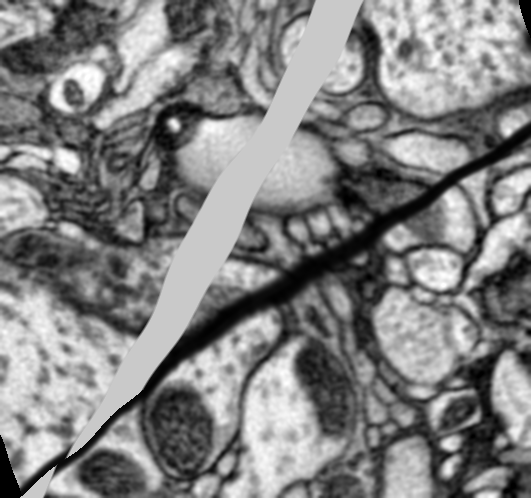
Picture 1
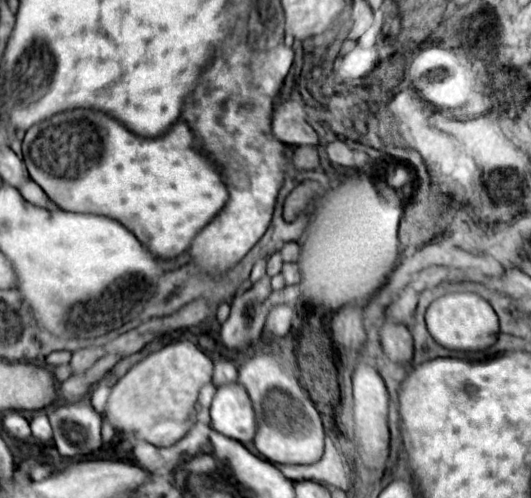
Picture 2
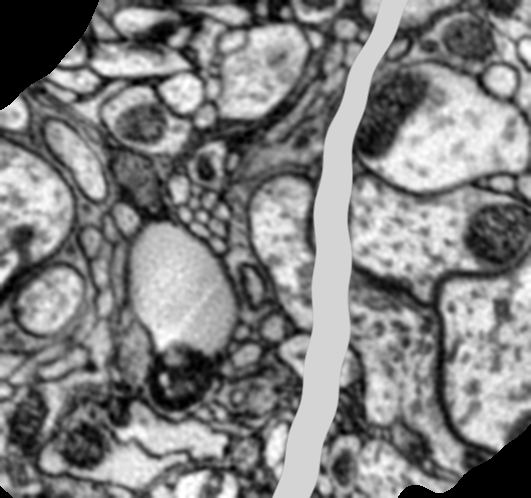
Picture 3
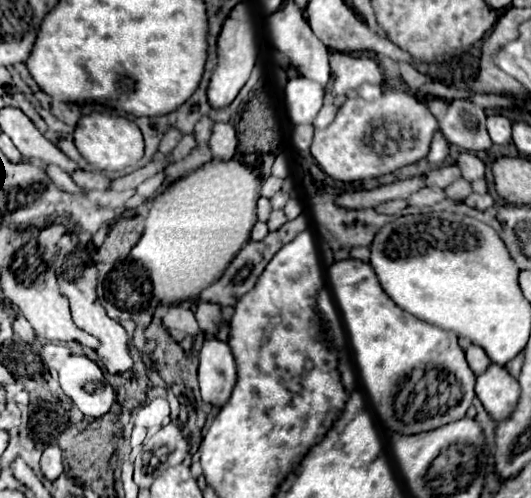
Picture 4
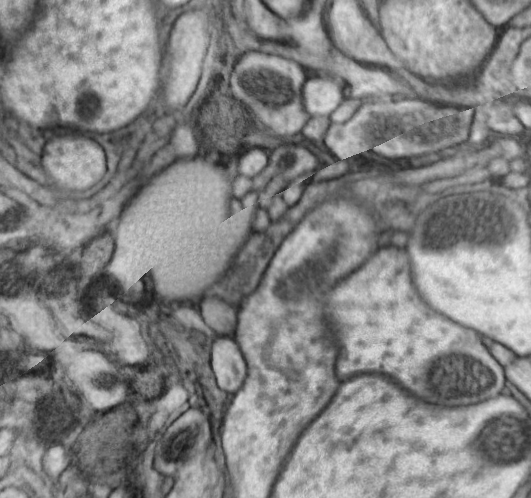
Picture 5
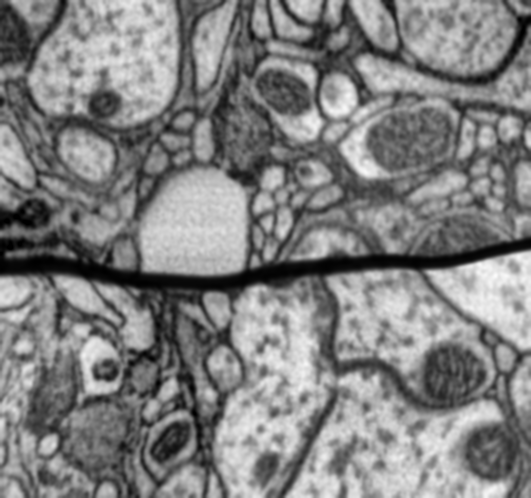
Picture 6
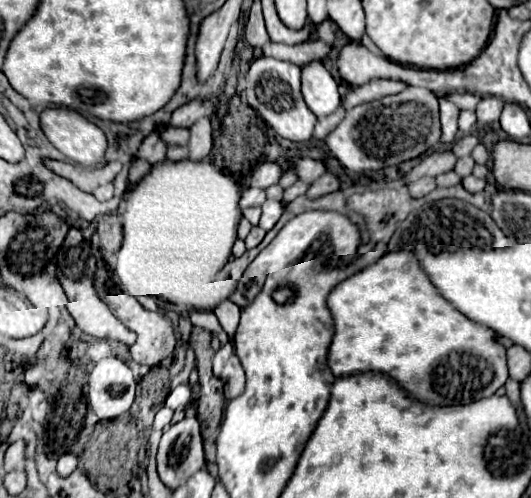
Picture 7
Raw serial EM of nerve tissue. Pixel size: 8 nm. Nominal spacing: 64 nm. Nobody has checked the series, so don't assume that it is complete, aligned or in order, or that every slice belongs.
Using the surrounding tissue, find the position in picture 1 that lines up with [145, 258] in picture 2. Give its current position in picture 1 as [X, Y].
[285, 352]

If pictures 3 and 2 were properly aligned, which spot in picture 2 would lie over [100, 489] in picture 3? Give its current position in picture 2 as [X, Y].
[515, 142]

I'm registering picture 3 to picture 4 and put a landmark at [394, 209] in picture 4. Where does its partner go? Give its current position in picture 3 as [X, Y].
[326, 102]

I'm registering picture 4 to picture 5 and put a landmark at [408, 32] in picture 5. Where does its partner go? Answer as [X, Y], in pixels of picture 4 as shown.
[400, 16]

